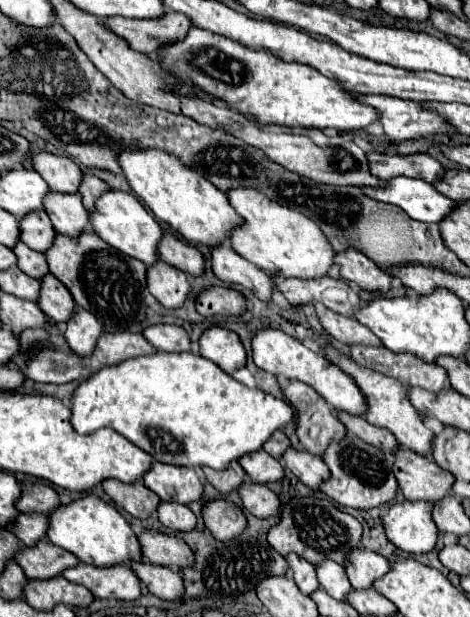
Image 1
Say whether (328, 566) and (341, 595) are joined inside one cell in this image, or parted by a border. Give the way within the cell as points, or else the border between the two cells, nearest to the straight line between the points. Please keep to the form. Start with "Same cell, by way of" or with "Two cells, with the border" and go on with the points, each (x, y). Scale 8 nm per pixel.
Same cell, by way of (337, 581)

